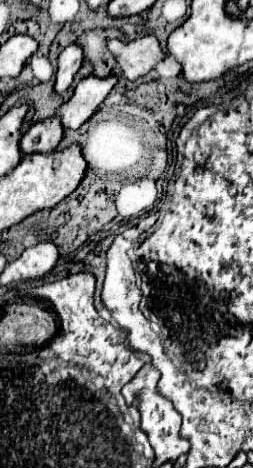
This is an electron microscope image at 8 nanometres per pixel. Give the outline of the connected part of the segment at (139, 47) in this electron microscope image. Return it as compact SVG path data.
M154 34L140 36L138 40L132 42L110 40L108 50L116 58L122 76L132 82L146 76L150 70L154 70L156 64L166 56L166 52L162 52Z

